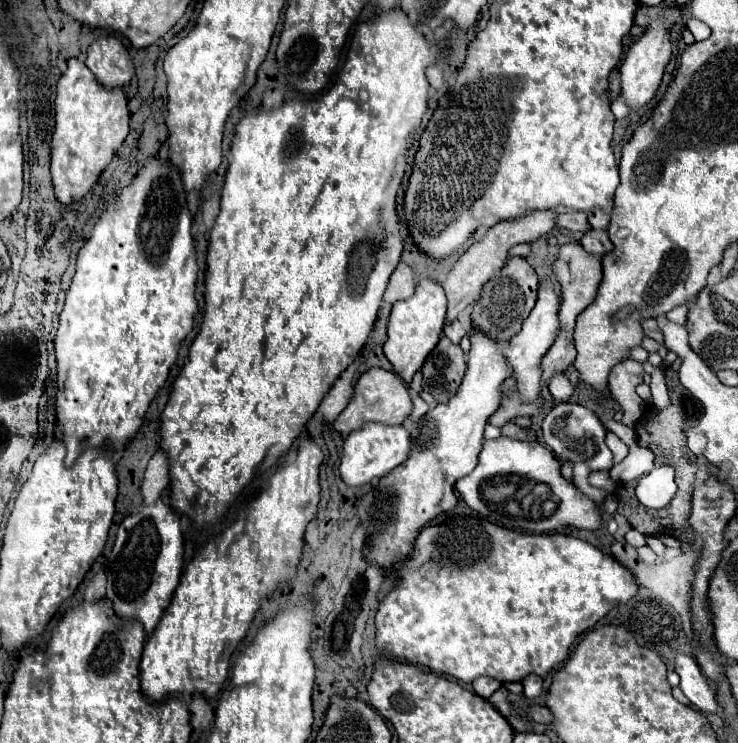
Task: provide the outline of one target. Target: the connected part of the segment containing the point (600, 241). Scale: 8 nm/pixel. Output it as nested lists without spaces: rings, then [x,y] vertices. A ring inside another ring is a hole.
[[[589,230],[583,238],[581,238],[581,246],[589,252],[589,254],[597,254],[597,256],[605,256],[609,252],[613,252],[613,244],[607,238],[605,230]]]

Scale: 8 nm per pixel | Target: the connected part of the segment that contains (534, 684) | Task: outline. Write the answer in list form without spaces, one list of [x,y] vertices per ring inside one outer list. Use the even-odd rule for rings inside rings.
[[[527,676],[525,682],[521,682],[521,684],[523,684],[523,694],[527,700],[535,700],[543,692],[543,680],[539,676]]]

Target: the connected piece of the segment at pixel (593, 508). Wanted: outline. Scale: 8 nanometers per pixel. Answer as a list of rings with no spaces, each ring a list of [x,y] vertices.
[[[505,436],[487,440],[479,454],[479,464],[471,474],[463,476],[455,488],[471,510],[511,530],[545,534],[559,526],[587,530],[601,526],[597,504],[561,476],[559,460],[537,442],[521,442]]]

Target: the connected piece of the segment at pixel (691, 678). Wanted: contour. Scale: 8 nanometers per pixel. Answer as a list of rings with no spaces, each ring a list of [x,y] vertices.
[[[677,654],[675,658],[675,672],[681,676],[679,688],[689,698],[689,702],[699,708],[701,712],[715,712],[717,700],[713,690],[707,684],[707,678],[701,674],[697,662],[689,654]]]

